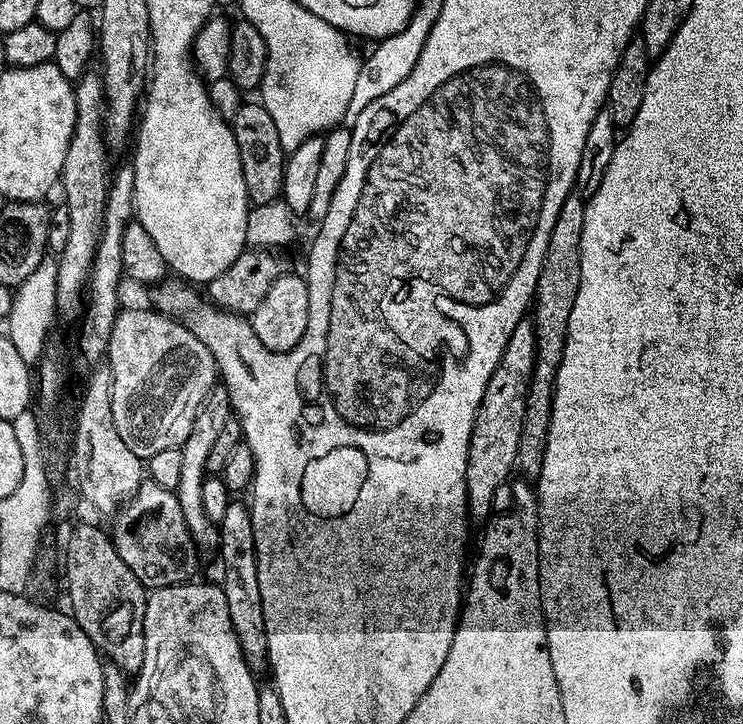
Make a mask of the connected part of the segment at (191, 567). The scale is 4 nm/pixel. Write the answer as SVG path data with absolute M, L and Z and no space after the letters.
M145 479L140 489L115 513L116 520L110 527L112 545L118 550L118 558L134 570L134 578L144 583L145 588L165 588L186 584L196 572L198 549L182 518L182 510L175 492L163 489L155 482Z

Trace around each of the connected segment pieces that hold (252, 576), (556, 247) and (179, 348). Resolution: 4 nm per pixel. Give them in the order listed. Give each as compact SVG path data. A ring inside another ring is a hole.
M232 498L226 506L226 514L219 522L220 546L218 557L224 567L222 587L226 594L226 606L230 609L230 622L238 638L238 646L253 673L260 674L268 668L268 647L266 646L266 622L262 614L262 590L258 590L258 558L254 546L252 510L240 498Z
M580 194L570 195L566 198L566 202L562 202L562 210L558 210L558 218L554 218L554 230L550 230L550 242L546 246L542 270L536 283L534 297L536 348L542 348L542 352L544 350L554 352L554 354L542 354L542 362L550 360L550 366L544 368L542 364L539 366L540 372L552 372L555 376L562 362L562 358L558 358L558 352L564 352L566 346L570 310L574 310L574 298L578 298L578 286L582 282L580 247L582 246L582 226L586 226L585 203L585 197Z
M151 306L127 308L116 313L114 330L110 330L106 366L112 375L114 426L118 426L122 442L126 442L134 454L147 458L161 450L178 448L190 438L198 410L209 392L217 387L218 373L210 350L202 346L202 342L198 342L192 331L179 320L165 316Z

